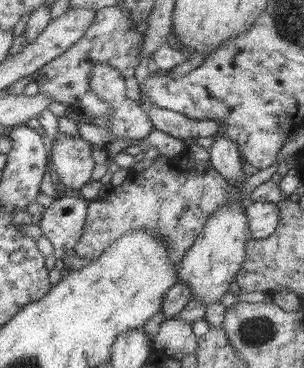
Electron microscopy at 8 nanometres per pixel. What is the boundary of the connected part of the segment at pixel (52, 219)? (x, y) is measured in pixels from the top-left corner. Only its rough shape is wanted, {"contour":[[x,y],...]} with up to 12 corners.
{"contour":[[56,198],[38,224],[53,248],[74,248],[88,200]]}

